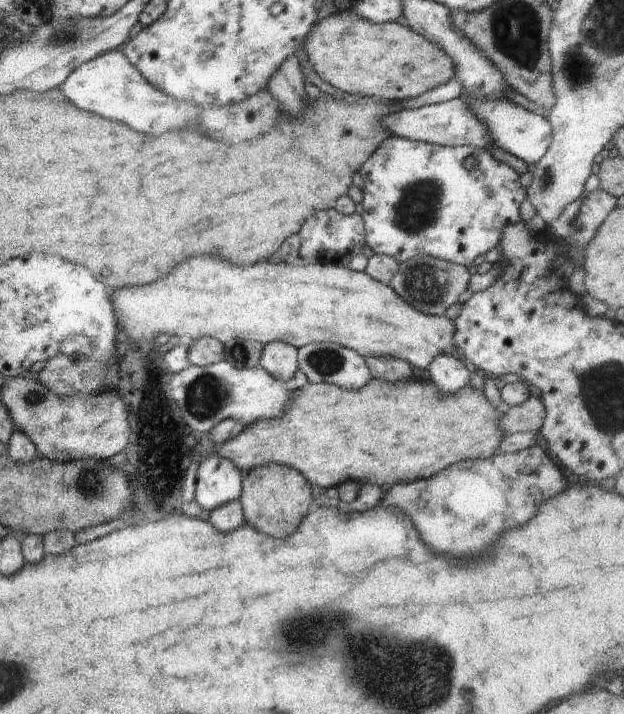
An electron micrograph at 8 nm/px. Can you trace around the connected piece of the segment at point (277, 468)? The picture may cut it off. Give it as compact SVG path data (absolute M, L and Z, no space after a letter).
M278 463L256 466L243 475L242 492L239 496L245 524L254 526L254 530L262 534L270 534L274 538L286 538L294 534L298 524L316 505L312 502L312 488L297 470L280 466Z

